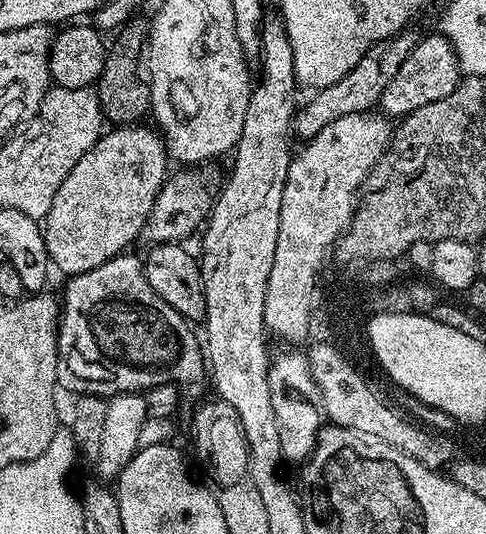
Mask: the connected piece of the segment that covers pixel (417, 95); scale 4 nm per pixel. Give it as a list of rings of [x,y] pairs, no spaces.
[[[437,34],[437,36],[428,36],[425,40],[424,37],[417,39],[414,50],[410,50],[406,62],[402,62],[402,66],[398,66],[398,74],[394,74],[390,86],[386,86],[379,107],[385,108],[383,111],[389,117],[409,116],[414,110],[418,110],[430,102],[438,102],[438,98],[446,98],[446,94],[450,94],[460,85],[461,79],[462,73],[456,50],[447,36]]]

